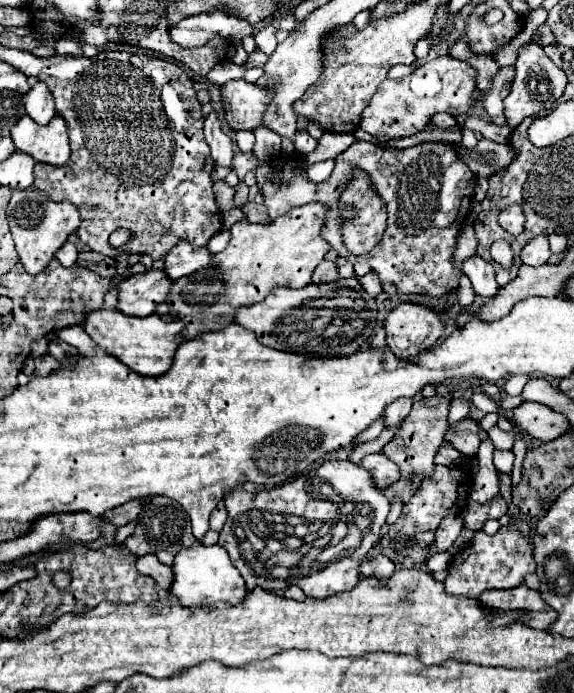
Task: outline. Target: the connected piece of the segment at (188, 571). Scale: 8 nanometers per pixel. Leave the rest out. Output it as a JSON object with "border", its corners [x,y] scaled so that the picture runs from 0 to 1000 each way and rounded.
{"border":[[[336,786],[329,792],[312,795],[312,801],[305,801],[301,824],[305,824],[305,847],[298,847],[298,856],[312,861],[312,867],[326,876],[336,876],[336,873],[361,876],[385,867],[399,873],[413,873],[430,859],[423,833],[406,818],[395,795],[385,786],[371,786],[371,789]]]}

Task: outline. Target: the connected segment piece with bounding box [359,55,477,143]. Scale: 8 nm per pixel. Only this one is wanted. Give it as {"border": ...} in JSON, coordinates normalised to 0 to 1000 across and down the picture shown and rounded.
{"border":[[[768,79],[758,88],[726,97],[716,108],[695,117],[671,114],[660,131],[650,137],[639,160],[632,160],[625,183],[657,198],[664,206],[723,195],[747,180],[747,169],[754,163],[775,160],[789,169],[824,163],[831,149],[824,140],[828,131],[831,131],[831,102],[814,88]]]}

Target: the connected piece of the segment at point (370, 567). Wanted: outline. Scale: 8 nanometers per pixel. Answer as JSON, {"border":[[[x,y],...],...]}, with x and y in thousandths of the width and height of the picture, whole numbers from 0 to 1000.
{"border":[[[660,801],[660,804],[646,807],[646,810],[643,807],[632,810],[632,830],[636,833],[653,833],[660,838],[674,838],[674,835],[681,835],[681,830],[688,824],[692,824],[688,812],[671,801]]]}

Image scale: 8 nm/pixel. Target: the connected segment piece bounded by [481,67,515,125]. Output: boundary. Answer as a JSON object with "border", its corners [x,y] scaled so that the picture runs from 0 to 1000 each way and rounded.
{"border":[[[873,97],[869,105],[862,108],[862,114],[859,114],[859,128],[838,146],[862,180],[876,180],[880,177],[880,169],[876,169],[876,143],[887,134],[883,123],[894,114],[894,108],[897,108],[897,97]]]}

